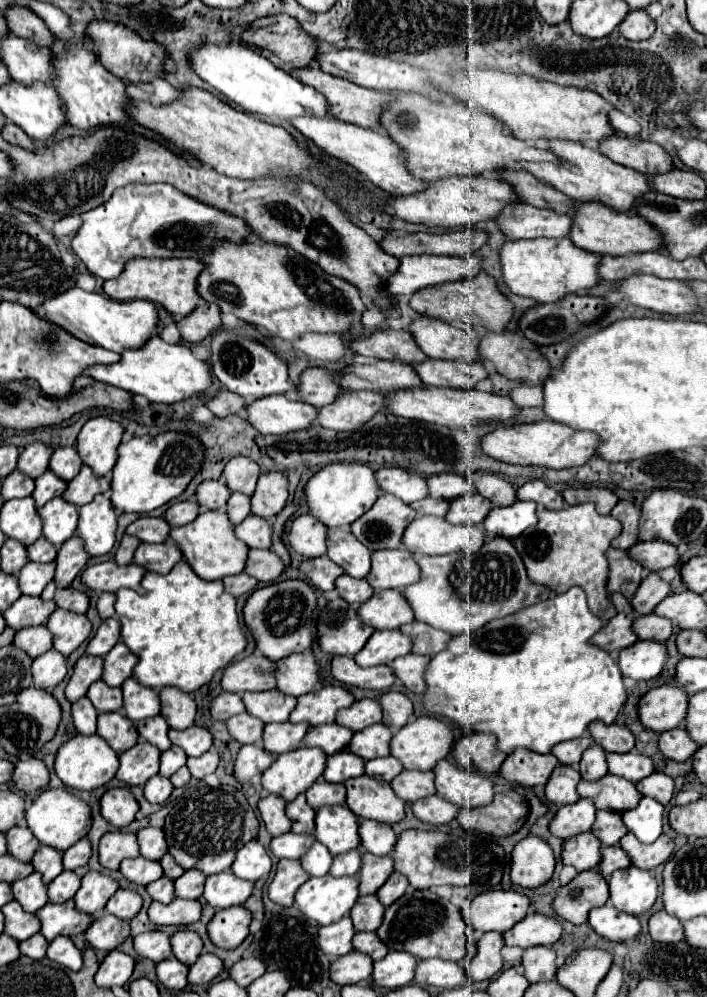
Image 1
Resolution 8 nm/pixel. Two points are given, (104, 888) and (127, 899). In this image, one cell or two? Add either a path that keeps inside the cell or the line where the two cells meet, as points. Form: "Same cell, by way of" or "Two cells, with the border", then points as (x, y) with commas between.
Two cells, with the border (104, 912), (108, 900), (110, 900), (110, 898), (119, 889)

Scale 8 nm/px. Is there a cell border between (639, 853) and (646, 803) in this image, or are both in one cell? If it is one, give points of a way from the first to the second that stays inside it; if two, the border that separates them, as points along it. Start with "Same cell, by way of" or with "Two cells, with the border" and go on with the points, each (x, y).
Two cells, with the border (628, 833), (632, 833), (644, 844), (655, 842), (658, 836), (663, 834)

